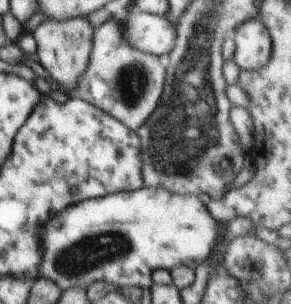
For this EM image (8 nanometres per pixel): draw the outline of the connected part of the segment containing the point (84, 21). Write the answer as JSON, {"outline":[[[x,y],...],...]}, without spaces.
{"outline":[[[72,17],[66,21],[46,19],[33,31],[38,51],[36,57],[40,65],[46,69],[46,73],[64,89],[64,93],[74,93],[78,85],[78,79],[86,71],[94,41],[94,30],[88,17]]]}

